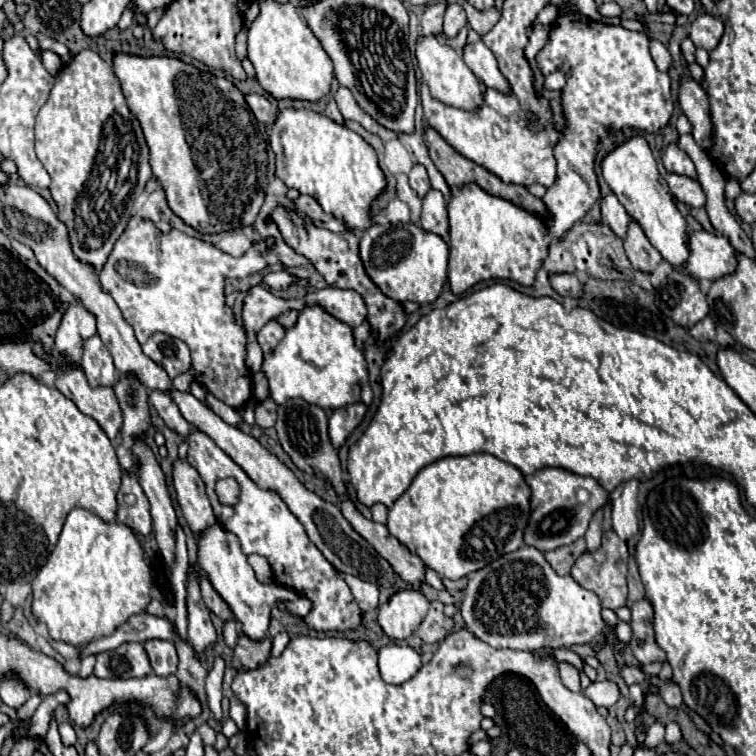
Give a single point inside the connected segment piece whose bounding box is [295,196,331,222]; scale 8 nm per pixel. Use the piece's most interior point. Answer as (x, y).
(308, 204)

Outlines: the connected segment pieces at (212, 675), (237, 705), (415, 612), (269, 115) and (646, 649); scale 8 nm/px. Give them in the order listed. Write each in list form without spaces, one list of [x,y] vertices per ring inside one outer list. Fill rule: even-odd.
[[[220,656],[216,657],[213,668],[205,680],[208,706],[216,720],[220,720],[223,714],[221,700],[223,698],[222,682],[225,668],[225,661],[220,659]]]
[[[237,698],[231,702],[229,714],[231,714],[231,718],[235,720],[235,724],[239,726],[239,730],[243,730],[243,728],[245,728],[245,706],[243,706]]]
[[[397,590],[385,604],[379,606],[379,624],[389,638],[405,640],[417,630],[427,608],[429,600],[421,590]]]
[[[245,94],[245,100],[247,100],[249,108],[253,110],[253,114],[255,114],[255,118],[259,122],[271,124],[275,120],[279,108],[275,104],[271,104],[265,96],[261,96],[261,94]]]
[[[637,600],[631,606],[631,622],[629,622],[633,636],[629,642],[629,648],[633,656],[641,664],[651,664],[651,662],[665,662],[665,652],[657,646],[653,638],[653,608],[649,600]]]

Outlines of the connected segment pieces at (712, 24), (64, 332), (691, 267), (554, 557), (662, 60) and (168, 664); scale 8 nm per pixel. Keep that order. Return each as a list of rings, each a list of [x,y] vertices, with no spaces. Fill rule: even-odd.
[[[701,14],[689,28],[689,38],[697,48],[711,52],[723,36],[723,22],[713,18],[711,14]]]
[[[79,298],[69,302],[63,320],[57,330],[55,350],[61,362],[79,364],[81,360],[81,340],[97,334],[97,318],[81,304]]]
[[[705,230],[691,232],[687,238],[687,248],[689,258],[681,268],[699,280],[713,282],[737,268],[735,250],[729,240],[719,234],[709,234]]]
[[[581,538],[581,540],[575,540],[573,544],[559,546],[559,548],[551,550],[551,552],[547,552],[545,558],[551,562],[553,570],[555,570],[559,576],[565,576],[565,574],[569,574],[571,566],[575,564],[577,556],[579,556],[583,550],[585,550],[585,540]]]
[[[651,40],[651,56],[653,56],[653,62],[657,64],[659,70],[669,70],[671,66],[671,54],[669,50],[659,42],[659,40]]]
[[[147,640],[145,652],[157,676],[169,676],[177,670],[177,652],[169,640]]]

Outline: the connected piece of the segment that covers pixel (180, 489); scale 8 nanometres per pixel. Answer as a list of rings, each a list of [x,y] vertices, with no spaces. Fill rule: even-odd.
[[[177,458],[173,462],[173,482],[177,492],[177,502],[181,506],[183,518],[191,526],[193,534],[205,530],[207,526],[215,524],[217,518],[211,510],[209,498],[205,494],[205,484],[199,476],[199,472],[187,462]]]

